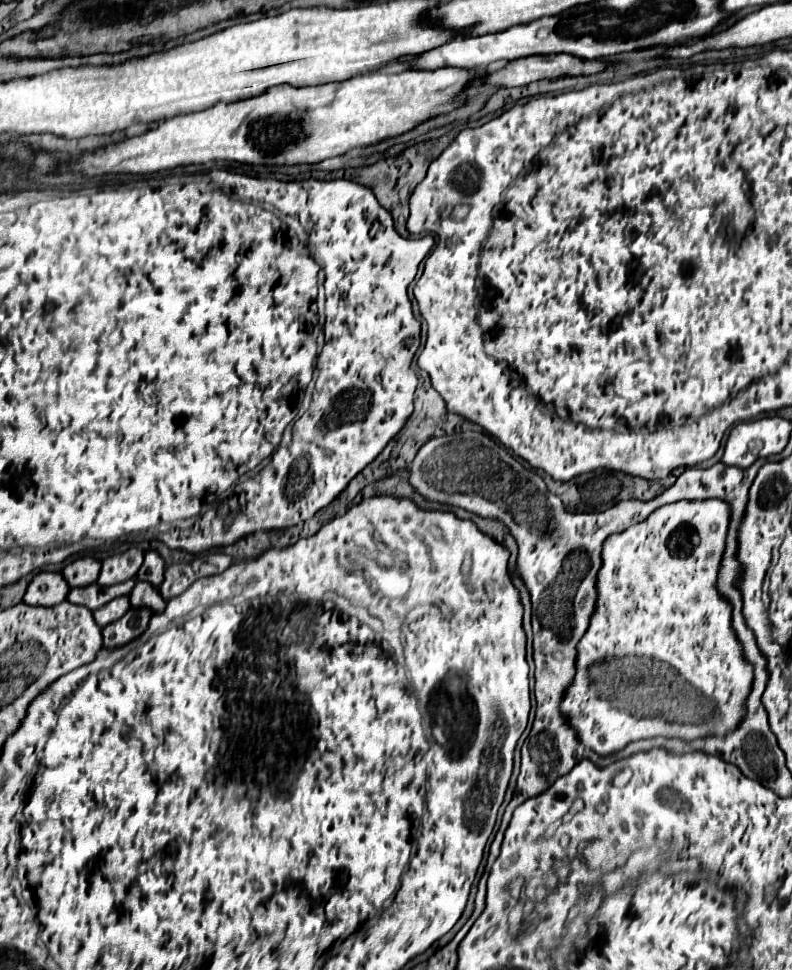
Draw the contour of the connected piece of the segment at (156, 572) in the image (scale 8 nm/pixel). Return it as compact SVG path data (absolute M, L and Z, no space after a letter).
M147 552L145 562L137 572L137 578L153 584L157 588L163 582L163 572L165 572L165 564L163 564L161 556L157 552Z

